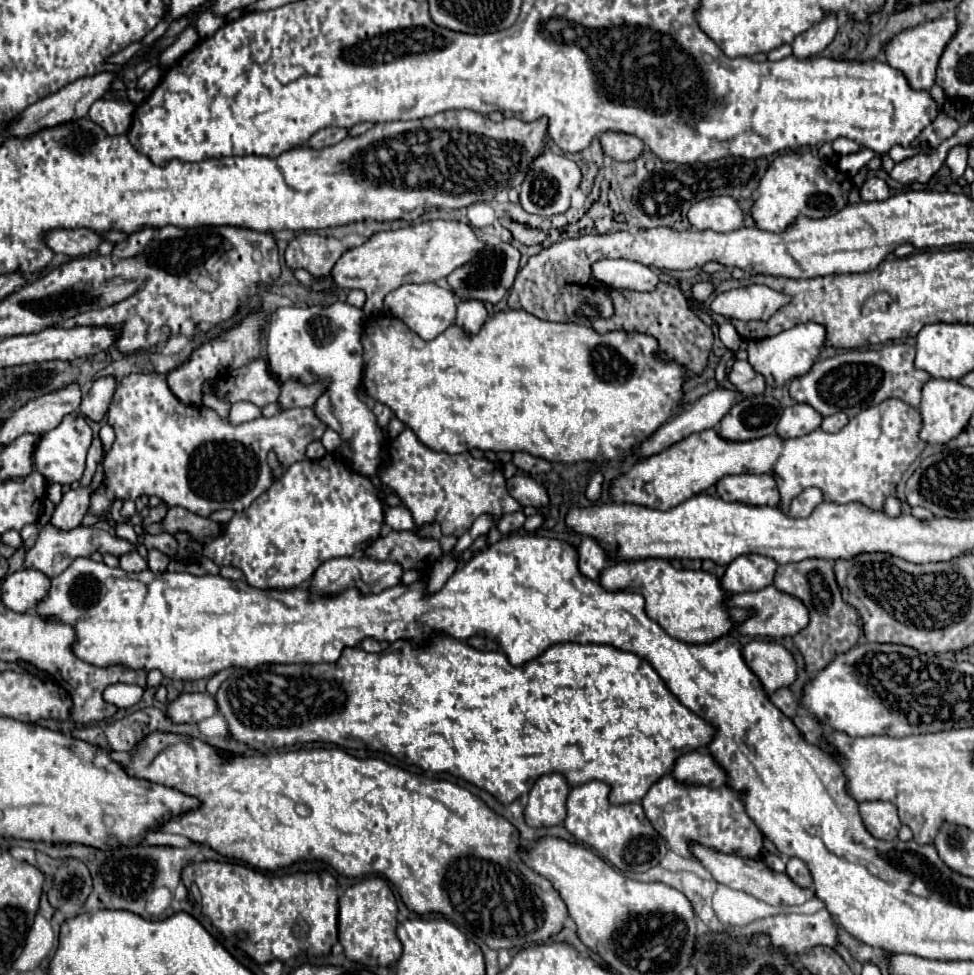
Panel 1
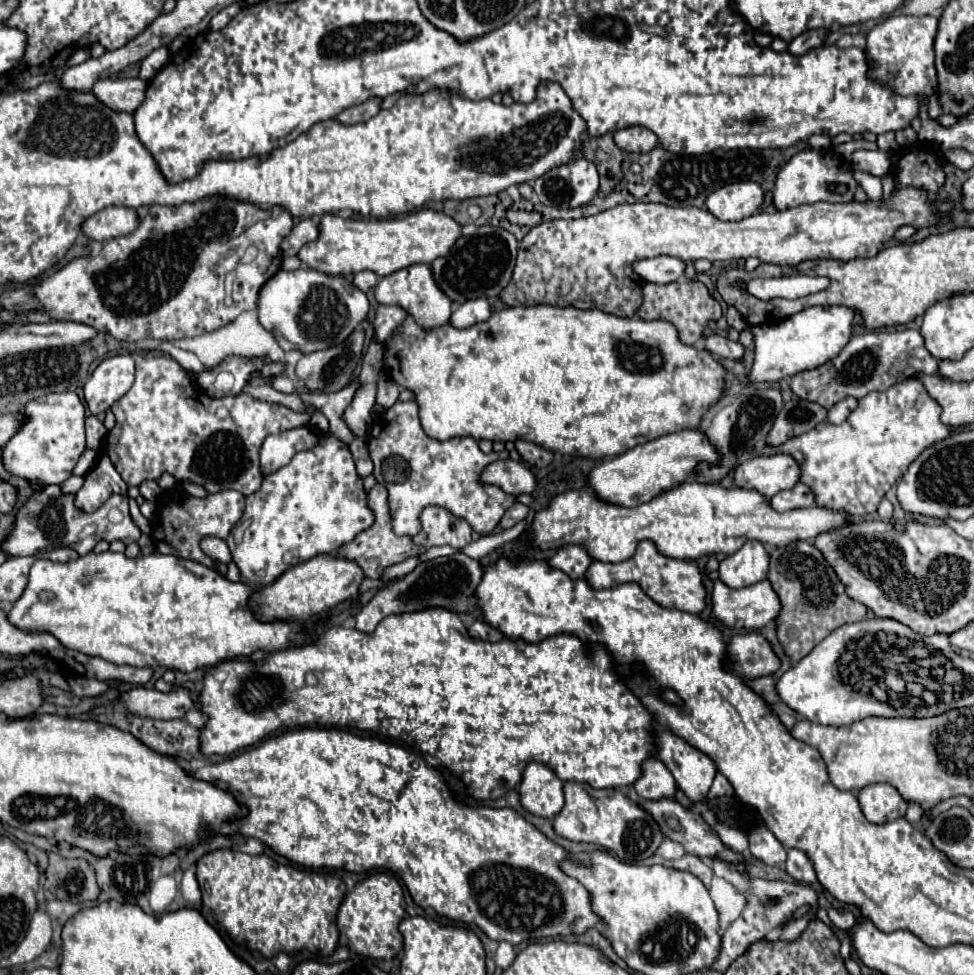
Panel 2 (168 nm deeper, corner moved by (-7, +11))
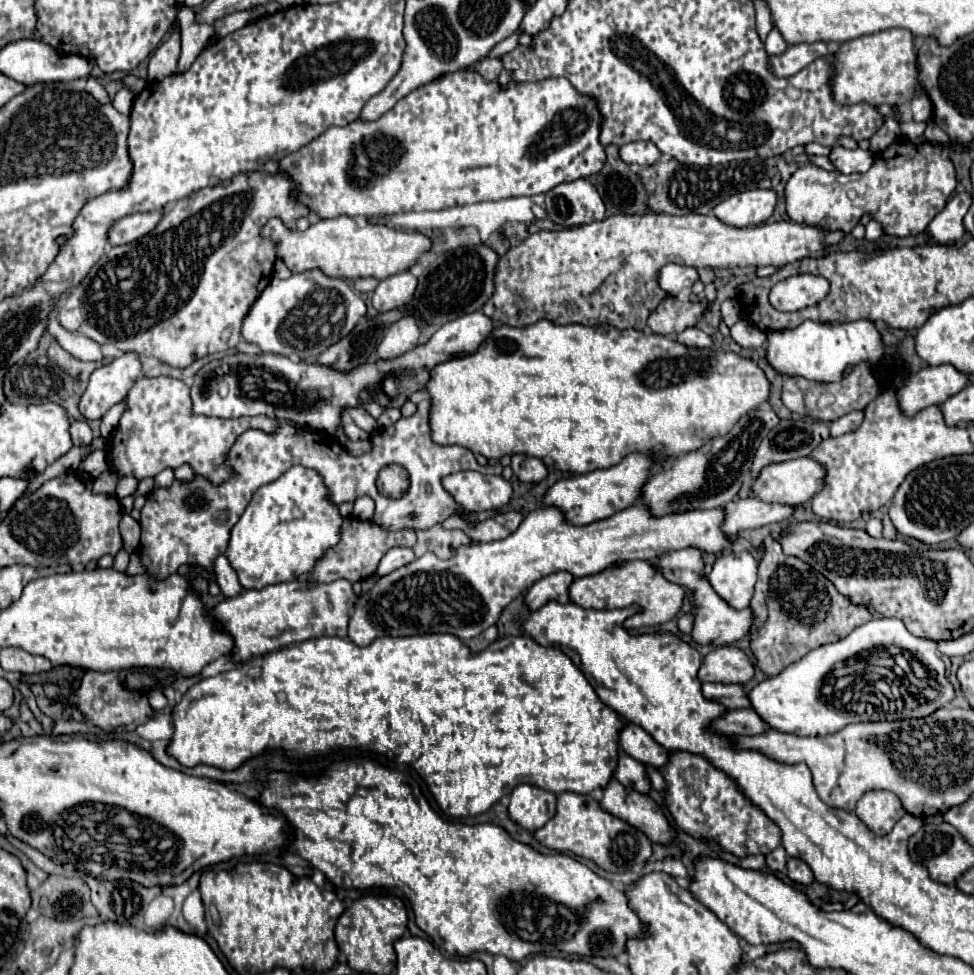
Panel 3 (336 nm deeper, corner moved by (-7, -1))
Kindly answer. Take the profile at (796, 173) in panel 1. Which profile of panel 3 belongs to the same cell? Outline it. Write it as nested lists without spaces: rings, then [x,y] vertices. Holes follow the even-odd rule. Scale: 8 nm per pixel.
[[[901,136],[899,142],[893,142],[883,152],[877,154],[873,166],[863,174],[827,172],[813,164],[805,164],[805,166],[797,168],[785,186],[785,204],[787,204],[789,218],[797,224],[809,224],[809,226],[815,226],[815,228],[827,230],[827,232],[841,230],[841,232],[849,234],[857,226],[859,218],[863,214],[869,214],[873,220],[877,220],[883,226],[885,234],[903,238],[903,236],[915,236],[915,234],[923,232],[927,228],[929,220],[937,212],[941,212],[945,202],[951,198],[955,186],[957,186],[955,166],[949,158],[949,148],[939,146],[939,144],[929,144],[929,142],[913,144],[909,138]]]

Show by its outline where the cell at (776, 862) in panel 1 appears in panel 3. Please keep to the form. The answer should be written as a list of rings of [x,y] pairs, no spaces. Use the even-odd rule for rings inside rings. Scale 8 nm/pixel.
[[[779,846],[771,854],[767,854],[767,868],[769,870],[773,870],[773,872],[785,870],[785,864],[787,864],[787,852],[783,846]]]

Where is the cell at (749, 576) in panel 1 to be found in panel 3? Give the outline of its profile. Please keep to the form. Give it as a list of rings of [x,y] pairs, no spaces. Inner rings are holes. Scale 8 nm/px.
[[[721,552],[709,574],[713,590],[735,610],[749,606],[757,582],[757,562],[749,552]]]

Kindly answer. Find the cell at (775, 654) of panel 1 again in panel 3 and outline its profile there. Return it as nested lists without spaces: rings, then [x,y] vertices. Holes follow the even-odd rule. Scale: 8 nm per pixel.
[[[721,646],[701,660],[697,678],[701,682],[741,684],[753,678],[753,664],[747,660],[743,650],[735,646]]]

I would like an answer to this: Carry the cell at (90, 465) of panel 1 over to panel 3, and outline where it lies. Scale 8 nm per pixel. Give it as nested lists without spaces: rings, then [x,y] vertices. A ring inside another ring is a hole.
[[[71,418],[71,424],[69,424],[69,434],[71,434],[71,440],[75,446],[85,446],[93,440],[93,434],[91,434],[91,428],[87,426],[87,422],[83,420],[73,420]]]

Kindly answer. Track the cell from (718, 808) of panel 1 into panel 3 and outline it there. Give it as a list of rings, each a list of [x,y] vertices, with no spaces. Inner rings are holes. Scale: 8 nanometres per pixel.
[[[619,750],[619,760],[617,760],[617,768],[615,768],[613,776],[625,788],[633,788],[633,790],[637,790],[641,794],[647,794],[649,788],[651,788],[647,776],[645,776],[645,766],[639,760],[633,760],[623,750]]]

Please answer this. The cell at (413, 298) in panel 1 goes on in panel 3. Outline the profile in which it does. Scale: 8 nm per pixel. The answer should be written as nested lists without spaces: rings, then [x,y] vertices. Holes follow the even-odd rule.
[[[399,272],[379,282],[373,292],[373,306],[379,312],[403,308],[413,298],[417,288],[417,278],[411,272]]]

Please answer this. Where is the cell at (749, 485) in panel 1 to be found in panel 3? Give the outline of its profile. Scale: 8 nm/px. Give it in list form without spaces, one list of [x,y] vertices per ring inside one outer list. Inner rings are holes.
[[[797,458],[763,468],[753,492],[765,502],[799,506],[811,500],[825,480],[825,468],[813,458]]]

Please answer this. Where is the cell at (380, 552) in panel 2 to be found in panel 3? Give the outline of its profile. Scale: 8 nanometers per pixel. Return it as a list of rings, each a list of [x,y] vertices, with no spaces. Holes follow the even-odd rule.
[[[345,518],[341,524],[341,538],[339,542],[329,548],[317,562],[311,572],[311,582],[335,582],[337,578],[345,578],[349,582],[363,580],[371,574],[375,574],[379,560],[383,554],[395,546],[413,546],[415,544],[415,532],[413,530],[383,530],[375,522],[369,520],[357,520],[357,518]]]

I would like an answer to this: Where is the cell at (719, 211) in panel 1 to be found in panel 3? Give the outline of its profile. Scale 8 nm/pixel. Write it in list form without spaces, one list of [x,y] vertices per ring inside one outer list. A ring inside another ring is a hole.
[[[745,190],[729,196],[713,208],[715,216],[735,228],[759,226],[767,222],[775,210],[777,194],[775,190]]]

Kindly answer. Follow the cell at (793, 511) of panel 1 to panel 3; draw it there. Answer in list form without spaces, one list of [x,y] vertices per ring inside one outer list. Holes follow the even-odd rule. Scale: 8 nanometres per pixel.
[[[739,498],[731,500],[723,506],[723,522],[721,530],[727,536],[735,536],[741,530],[749,528],[761,528],[773,522],[783,522],[789,520],[793,514],[791,506],[783,504],[769,504],[759,498]]]

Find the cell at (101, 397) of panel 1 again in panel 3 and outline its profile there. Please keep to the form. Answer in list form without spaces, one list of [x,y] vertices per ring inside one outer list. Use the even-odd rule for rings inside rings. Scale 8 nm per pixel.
[[[125,352],[113,362],[97,368],[81,396],[79,410],[87,420],[99,420],[111,406],[119,404],[141,376],[141,362],[135,352]]]

